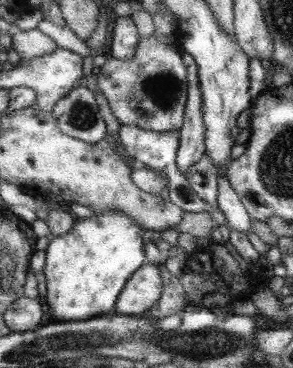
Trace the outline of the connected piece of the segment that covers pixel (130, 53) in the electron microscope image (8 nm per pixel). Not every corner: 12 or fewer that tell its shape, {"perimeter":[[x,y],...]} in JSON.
{"perimeter":[[130,17],[117,18],[111,46],[117,60],[135,60],[141,38]]}

